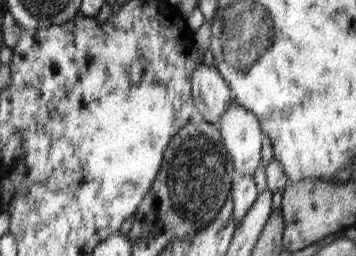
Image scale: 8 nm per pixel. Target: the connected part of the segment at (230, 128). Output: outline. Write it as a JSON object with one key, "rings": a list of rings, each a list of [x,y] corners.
{"rings":[[[234,99],[218,126],[239,176],[253,178],[256,168],[260,169],[262,137],[265,134],[258,117]]]}

